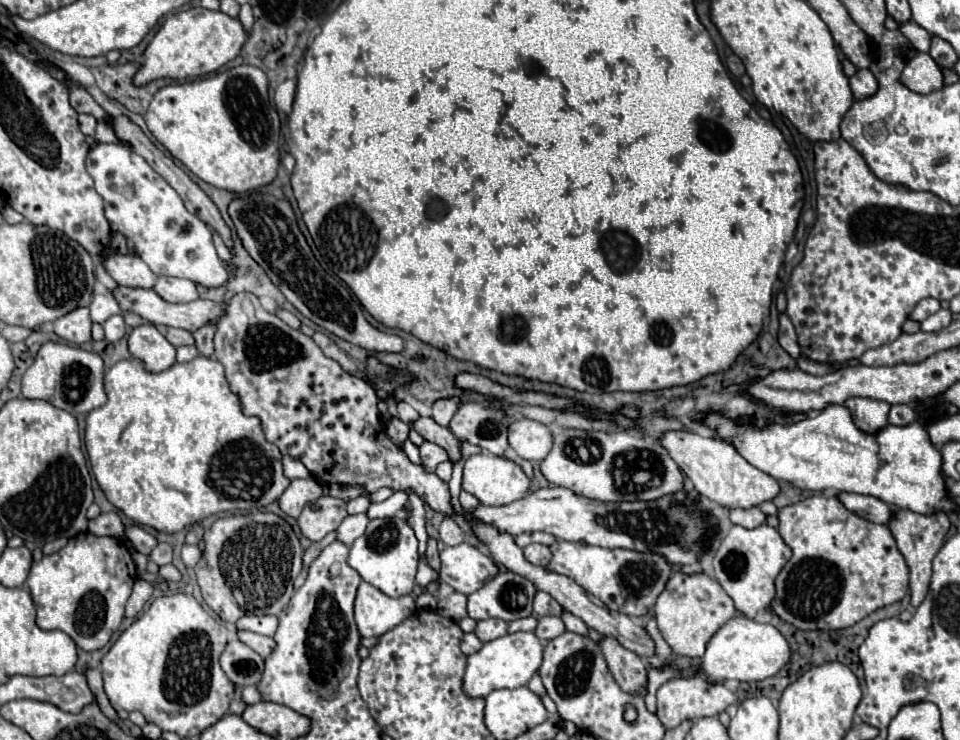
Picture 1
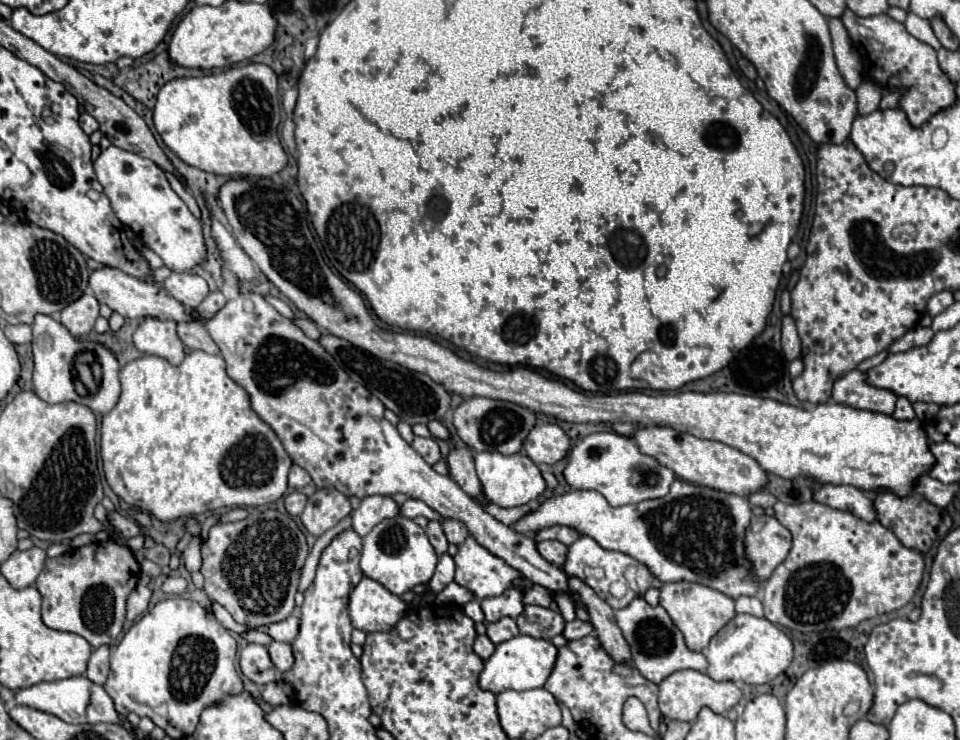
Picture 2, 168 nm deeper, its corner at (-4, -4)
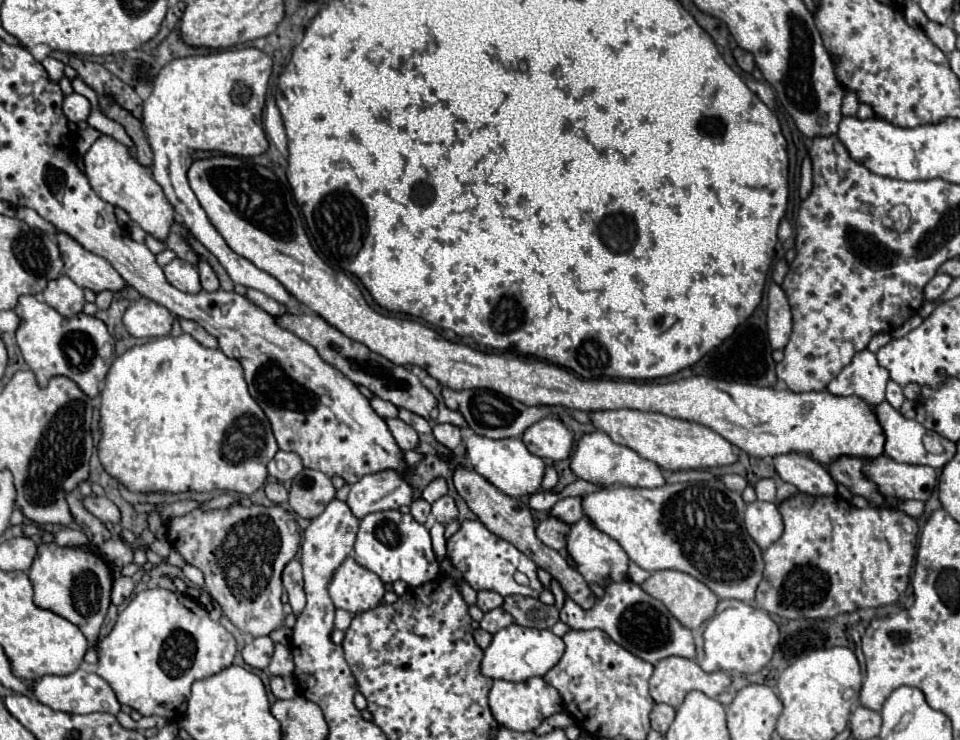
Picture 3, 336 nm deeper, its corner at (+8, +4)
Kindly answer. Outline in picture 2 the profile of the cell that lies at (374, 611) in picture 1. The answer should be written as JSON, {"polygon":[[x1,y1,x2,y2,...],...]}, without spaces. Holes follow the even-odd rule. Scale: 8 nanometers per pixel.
{"polygon":[[362,578,350,594,352,626,366,634,374,630,392,630,408,610,410,604,372,578]]}

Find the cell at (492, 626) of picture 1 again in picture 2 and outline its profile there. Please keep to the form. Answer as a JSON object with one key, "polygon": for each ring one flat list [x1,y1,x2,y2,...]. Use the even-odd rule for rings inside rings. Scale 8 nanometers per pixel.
{"polygon":[[502,618,498,622,486,624,486,634,494,644,500,644,500,642,506,642,506,640,518,636,520,632,518,632,518,626,512,618]]}

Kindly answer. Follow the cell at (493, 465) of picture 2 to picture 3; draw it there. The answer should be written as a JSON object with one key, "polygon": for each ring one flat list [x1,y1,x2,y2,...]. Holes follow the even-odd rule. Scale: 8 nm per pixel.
{"polygon":[[472,434,470,438,466,438,464,444,474,470,480,476,484,476,488,482,492,482,500,492,512,498,520,498,520,496,536,494,540,490,546,472,546,462,540,456,534,456,522,442,522,438,492,440,492,438,482,438,480,434]]}

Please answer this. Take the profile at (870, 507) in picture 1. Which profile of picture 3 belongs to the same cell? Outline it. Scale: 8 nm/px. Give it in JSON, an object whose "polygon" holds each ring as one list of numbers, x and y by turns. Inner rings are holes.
{"polygon":[[780,454,778,458,774,458,774,468,782,482,794,484,804,494,836,494,836,482,830,478,830,474,826,474,826,468,806,454]]}

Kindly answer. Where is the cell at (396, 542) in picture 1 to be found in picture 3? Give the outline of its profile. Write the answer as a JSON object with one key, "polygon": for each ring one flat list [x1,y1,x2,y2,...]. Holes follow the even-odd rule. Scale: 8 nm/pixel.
{"polygon":[[398,510,372,512,362,518,354,544,354,560,378,574,382,582,392,584,396,580,404,580,412,588,422,586,440,574,440,564,432,550,428,528,416,522,412,514,402,514]]}

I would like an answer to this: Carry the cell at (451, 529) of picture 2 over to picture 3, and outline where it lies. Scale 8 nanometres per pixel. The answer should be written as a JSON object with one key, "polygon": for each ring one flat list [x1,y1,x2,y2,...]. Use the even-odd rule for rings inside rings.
{"polygon":[[450,494,438,498,438,500,432,504,432,514,434,514,436,520,442,522,442,524,448,524,448,522,456,520,458,508,456,508,456,504,454,504,454,498,452,498]]}

